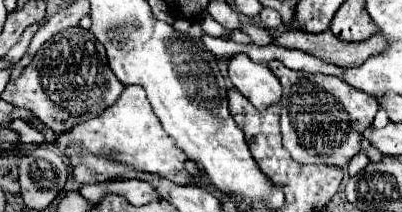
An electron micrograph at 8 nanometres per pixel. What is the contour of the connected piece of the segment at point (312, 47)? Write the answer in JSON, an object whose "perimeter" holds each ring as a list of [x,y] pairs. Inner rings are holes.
{"perimeter":[[[289,29],[275,37],[275,45],[305,51],[313,57],[341,67],[359,67],[365,59],[385,51],[385,39],[381,39],[381,35],[373,35],[371,39],[361,43],[347,43],[337,39],[331,31],[309,35],[307,31]]]}

